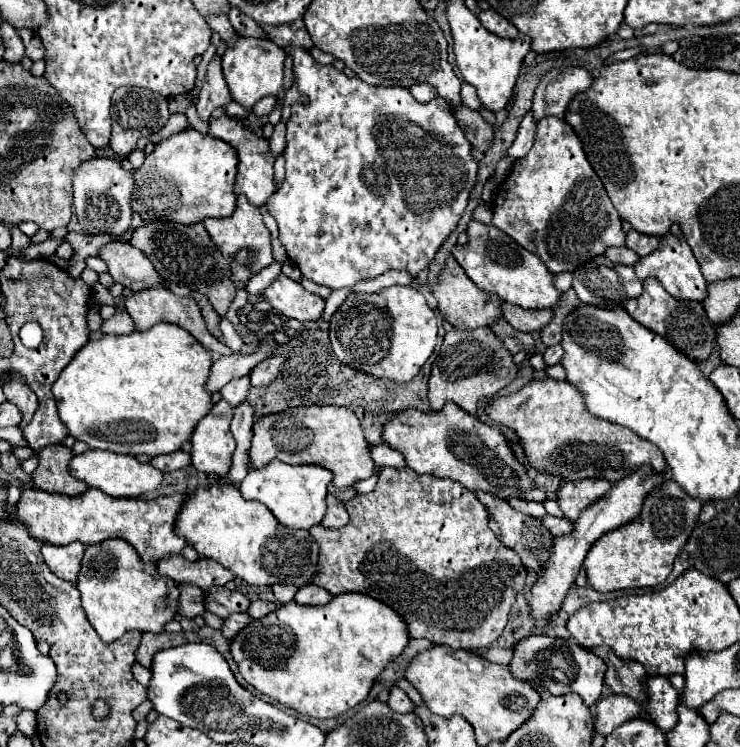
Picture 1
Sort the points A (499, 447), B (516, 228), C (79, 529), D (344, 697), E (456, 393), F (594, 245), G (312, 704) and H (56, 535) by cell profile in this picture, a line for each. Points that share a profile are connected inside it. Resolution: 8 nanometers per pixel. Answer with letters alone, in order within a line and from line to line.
A
B F
C H
D G
E

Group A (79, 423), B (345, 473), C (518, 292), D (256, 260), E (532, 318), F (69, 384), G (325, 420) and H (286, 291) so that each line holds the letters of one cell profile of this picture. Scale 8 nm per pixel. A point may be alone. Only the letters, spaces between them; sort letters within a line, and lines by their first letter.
A F
B G
C
D
E
H

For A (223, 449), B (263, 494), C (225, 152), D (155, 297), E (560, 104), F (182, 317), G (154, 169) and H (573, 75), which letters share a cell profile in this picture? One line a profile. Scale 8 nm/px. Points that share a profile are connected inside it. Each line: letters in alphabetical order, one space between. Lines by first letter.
A
B
C G
D F
E H

